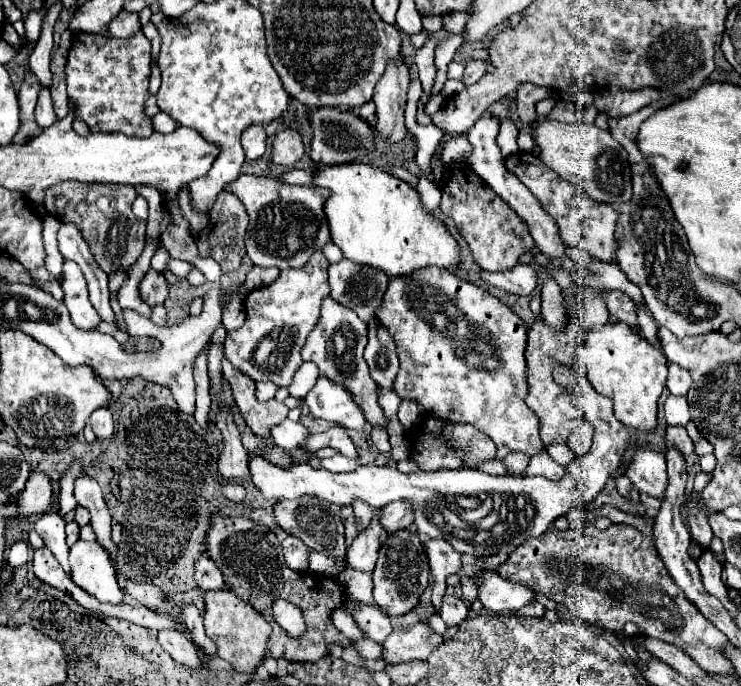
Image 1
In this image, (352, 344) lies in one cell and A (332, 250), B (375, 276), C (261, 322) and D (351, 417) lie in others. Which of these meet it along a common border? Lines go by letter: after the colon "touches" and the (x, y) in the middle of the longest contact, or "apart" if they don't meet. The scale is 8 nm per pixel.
A: apart
B: touches (349, 308)
C: touches (314, 328)
D: touches (347, 393)

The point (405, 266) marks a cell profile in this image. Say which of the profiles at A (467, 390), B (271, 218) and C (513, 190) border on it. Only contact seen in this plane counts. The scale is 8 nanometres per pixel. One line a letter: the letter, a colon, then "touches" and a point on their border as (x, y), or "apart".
A: touches (423, 268)
B: touches (323, 210)
C: apart

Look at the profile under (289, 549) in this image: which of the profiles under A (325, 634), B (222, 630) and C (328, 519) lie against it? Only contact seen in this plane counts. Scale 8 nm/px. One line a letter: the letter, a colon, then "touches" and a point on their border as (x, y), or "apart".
A: touches (286, 561)
B: apart
C: touches (300, 540)

